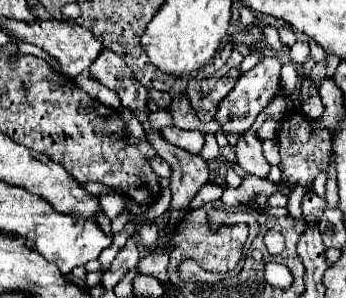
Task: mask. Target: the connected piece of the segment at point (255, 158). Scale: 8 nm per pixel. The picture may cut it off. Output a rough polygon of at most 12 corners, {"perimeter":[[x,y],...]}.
{"perimeter":[[252,131],[236,145],[236,163],[250,175],[266,179],[270,165]]}

